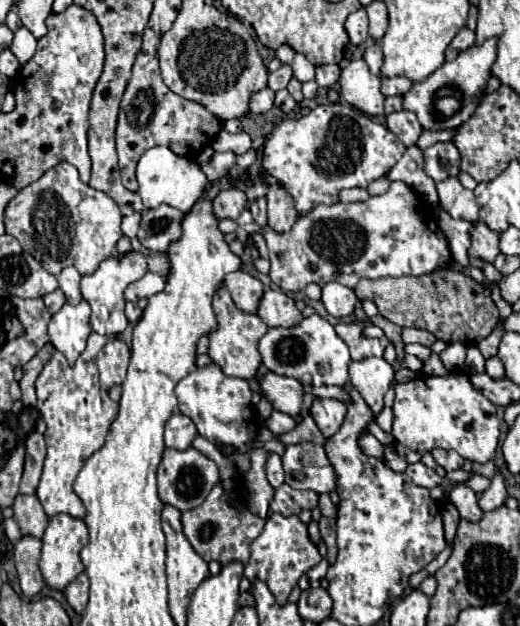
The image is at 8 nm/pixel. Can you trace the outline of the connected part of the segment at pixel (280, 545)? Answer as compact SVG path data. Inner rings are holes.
M271 514L265 522L263 532L251 544L251 560L245 566L245 576L249 580L259 578L259 580L267 582L277 604L285 606L287 598L289 598L291 590L297 586L299 578L303 574L307 574L319 562L321 562L321 554L319 554L317 546L311 542L307 526L299 520L299 516L297 514L291 514L291 516Z

